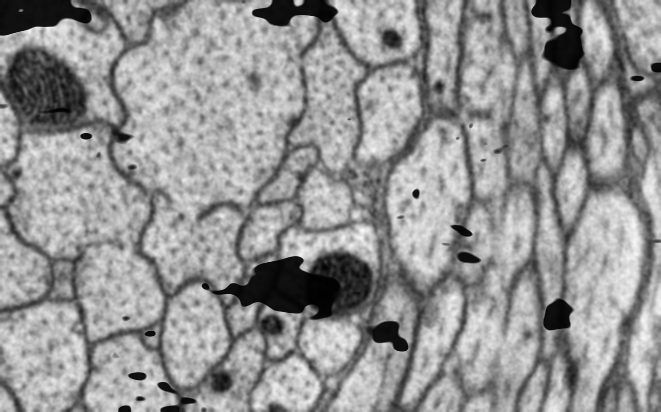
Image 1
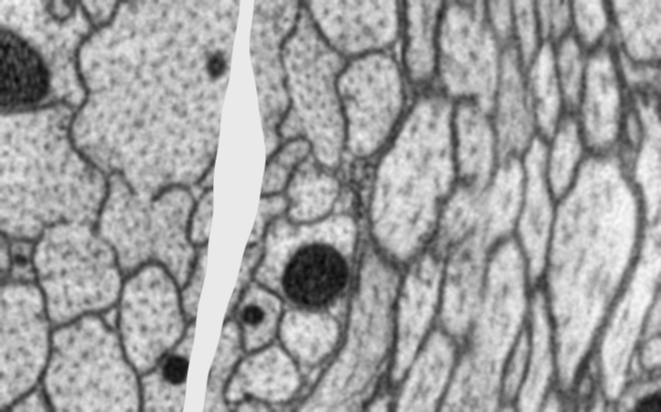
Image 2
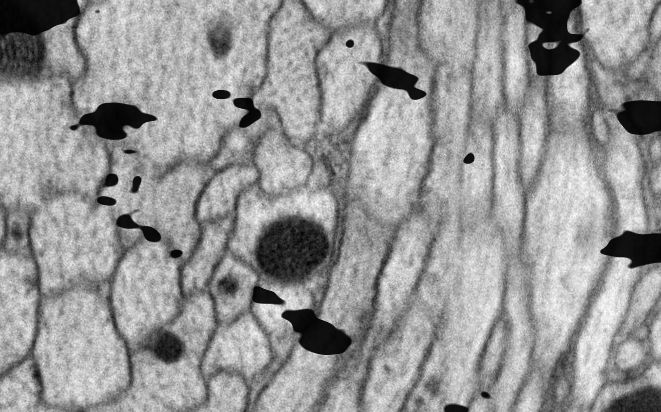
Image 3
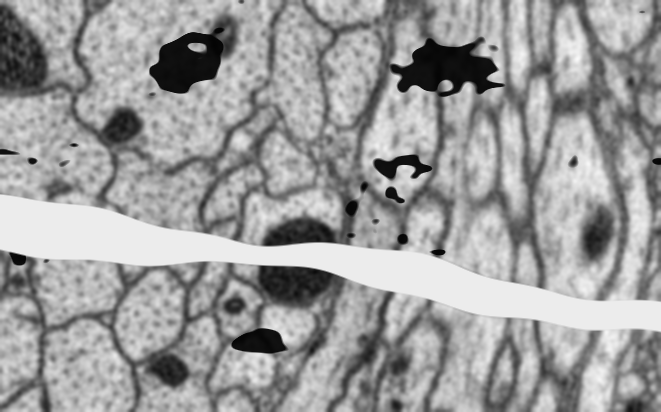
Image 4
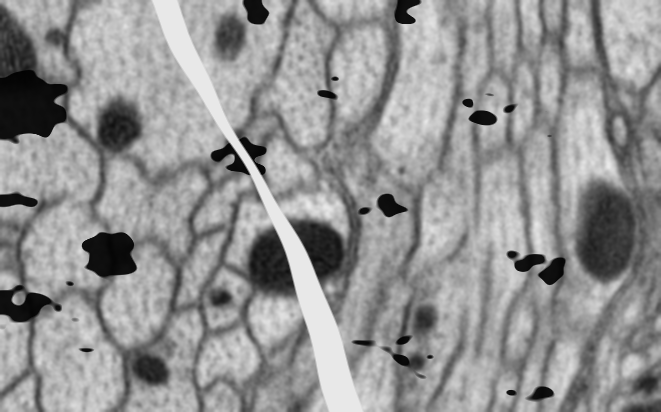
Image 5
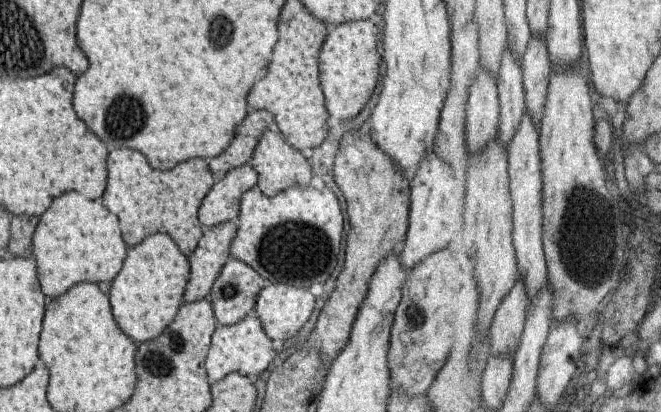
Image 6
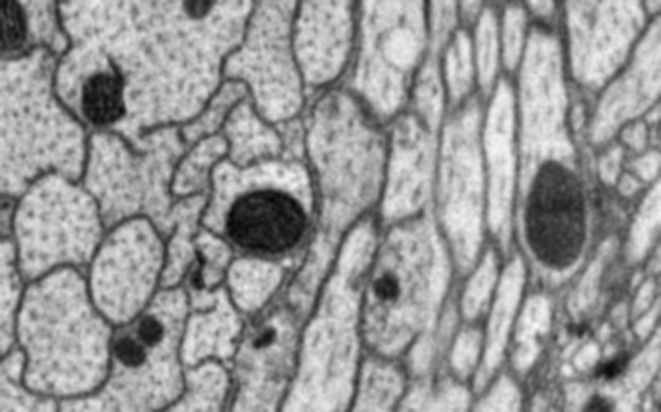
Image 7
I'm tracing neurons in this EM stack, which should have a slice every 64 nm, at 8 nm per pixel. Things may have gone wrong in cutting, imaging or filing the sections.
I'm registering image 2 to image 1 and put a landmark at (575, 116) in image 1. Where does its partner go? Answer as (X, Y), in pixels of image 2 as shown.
(567, 99)

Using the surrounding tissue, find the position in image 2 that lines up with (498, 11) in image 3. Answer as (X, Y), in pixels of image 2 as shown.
(520, 31)

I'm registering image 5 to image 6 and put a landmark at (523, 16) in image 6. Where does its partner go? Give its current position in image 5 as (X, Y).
(537, 10)

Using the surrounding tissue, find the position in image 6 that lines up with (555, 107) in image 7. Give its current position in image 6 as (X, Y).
(581, 126)

